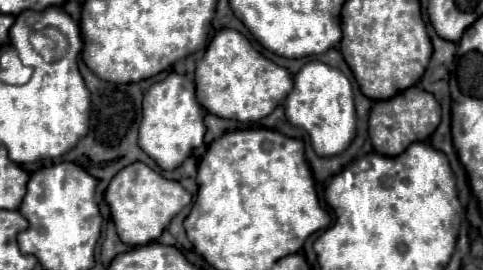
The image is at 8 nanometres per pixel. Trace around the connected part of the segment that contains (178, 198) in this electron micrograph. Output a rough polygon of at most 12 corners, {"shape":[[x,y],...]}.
{"shape":[[135,162],[105,200],[119,238],[161,236],[191,192]]}

